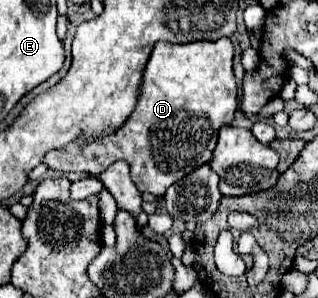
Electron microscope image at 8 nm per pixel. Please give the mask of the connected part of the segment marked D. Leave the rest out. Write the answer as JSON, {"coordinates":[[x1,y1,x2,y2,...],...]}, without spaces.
{"coordinates":[[229,38,217,42,201,40,191,44,157,42,143,74,139,102,133,114,127,118,127,122,119,126,115,132,107,134,105,138,85,140,83,136,79,136,79,140,71,142,71,146,51,150,51,154,43,158,43,164,49,170,61,174,99,176,115,160,125,160,131,166,131,176,135,186,141,192,149,192,161,198,171,184,175,184,191,170,211,160,213,150,217,146,217,132,221,126,233,122,235,110,237,110,237,82,233,76,233,44]]}

